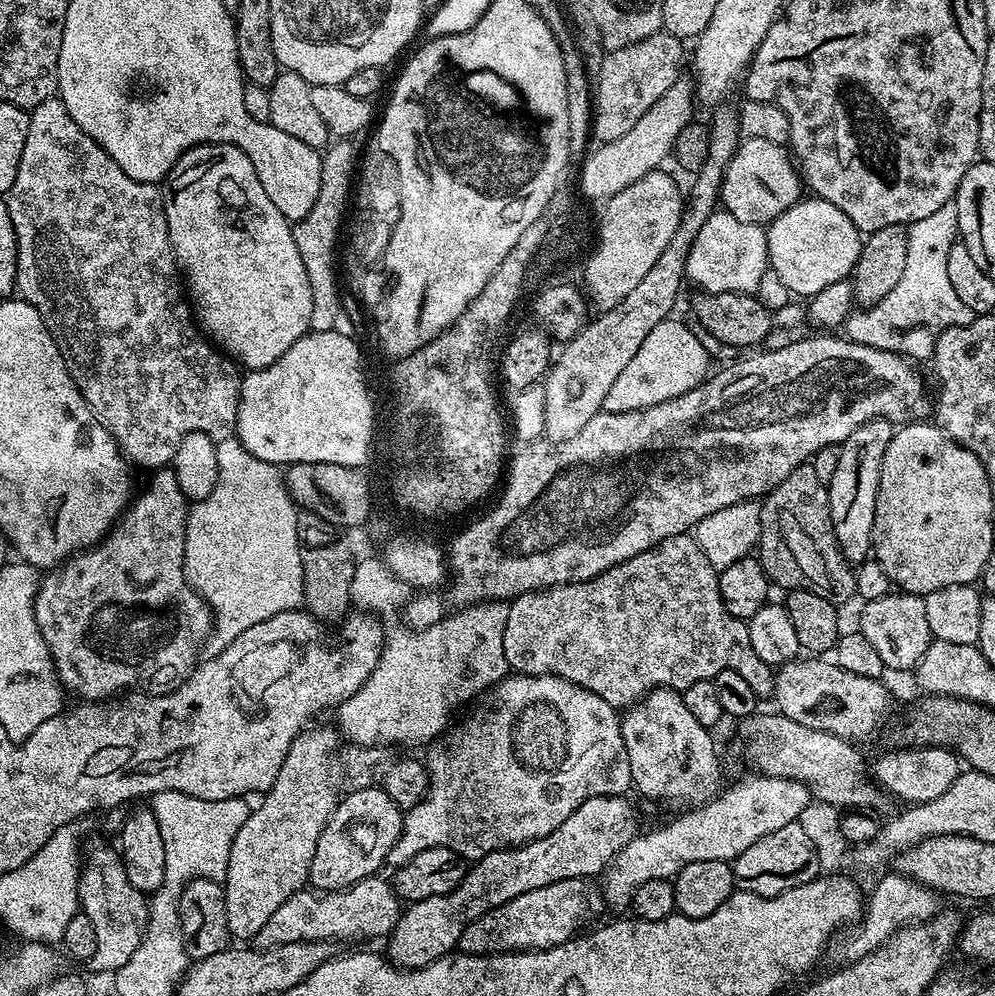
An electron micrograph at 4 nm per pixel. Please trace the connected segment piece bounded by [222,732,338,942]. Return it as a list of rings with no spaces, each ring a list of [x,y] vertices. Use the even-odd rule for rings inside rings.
[[[303,732],[296,736],[286,754],[286,762],[282,762],[282,770],[278,770],[278,778],[274,778],[271,788],[263,793],[261,800],[264,801],[249,811],[246,822],[232,839],[230,858],[222,883],[226,898],[228,935],[235,939],[237,936],[240,939],[237,941],[251,941],[258,934],[258,930],[262,930],[262,926],[270,922],[274,912],[292,894],[301,891],[309,883],[318,838],[338,803],[336,784],[332,781],[331,774],[324,769],[324,763],[329,763],[330,760],[327,750],[328,740],[324,740],[324,736],[320,736],[320,740],[312,740],[312,736],[306,736]],[[312,744],[320,744],[320,752],[308,752]]]

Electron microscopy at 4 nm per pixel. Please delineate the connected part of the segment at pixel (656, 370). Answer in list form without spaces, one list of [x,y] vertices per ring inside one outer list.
[[[676,318],[663,320],[650,334],[646,334],[646,342],[638,346],[638,354],[630,358],[626,370],[618,374],[614,386],[610,386],[610,394],[606,401],[609,412],[636,412],[640,408],[649,408],[655,404],[666,402],[675,396],[681,396],[704,383],[709,375],[708,360],[710,352],[690,329],[679,324]]]

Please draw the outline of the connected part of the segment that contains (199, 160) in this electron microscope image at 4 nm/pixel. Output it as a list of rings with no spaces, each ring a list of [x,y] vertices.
[[[200,144],[197,148],[190,148],[180,155],[178,162],[166,177],[167,184],[168,189],[165,187],[162,195],[168,237],[172,243],[172,254],[176,257],[179,271],[186,281],[186,292],[194,305],[194,316],[199,327],[229,357],[237,356],[245,364],[245,369],[265,368],[278,362],[278,358],[282,358],[282,354],[286,354],[286,350],[290,350],[290,346],[294,346],[294,342],[298,342],[298,338],[302,338],[305,332],[309,331],[310,310],[312,309],[310,278],[306,278],[306,266],[302,266],[302,254],[298,254],[298,246],[292,233],[293,225],[281,214],[278,206],[274,206],[274,202],[270,202],[270,198],[266,198],[266,190],[262,190],[262,182],[258,182],[258,174],[254,170],[254,162],[250,162],[250,158],[246,158],[246,154],[242,150],[238,150],[236,144]]]

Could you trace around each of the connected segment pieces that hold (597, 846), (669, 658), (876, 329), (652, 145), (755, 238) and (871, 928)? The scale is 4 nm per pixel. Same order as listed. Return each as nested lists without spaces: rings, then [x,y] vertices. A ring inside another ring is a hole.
[[[627,795],[590,798],[582,802],[558,830],[515,848],[499,848],[475,861],[454,890],[411,901],[386,938],[388,963],[405,970],[425,968],[430,962],[449,955],[459,945],[470,922],[482,918],[482,914],[502,906],[507,900],[518,898],[518,894],[530,894],[530,890],[563,880],[599,877],[614,856],[638,834],[636,808],[628,799]]]
[[[688,534],[666,538],[661,544],[648,548],[642,554],[638,554],[634,558],[616,564],[610,570],[598,574],[593,580],[579,580],[577,584],[557,584],[555,588],[546,588],[538,592],[527,592],[517,596],[507,605],[507,609],[508,617],[506,618],[502,643],[505,660],[513,673],[521,676],[561,676],[564,680],[574,682],[578,686],[598,694],[598,698],[602,698],[617,710],[627,709],[637,700],[643,700],[654,688],[683,690],[699,680],[712,681],[719,672],[727,668],[742,674],[742,678],[746,678],[746,682],[750,682],[750,687],[754,690],[757,698],[771,697],[774,692],[773,669],[766,662],[762,662],[758,658],[758,654],[754,654],[754,646],[750,646],[747,623],[734,618],[726,610],[720,593],[718,570],[714,566],[710,566],[710,558],[706,558],[706,554],[702,554],[702,550],[697,546],[695,539]]]
[[[951,200],[926,218],[909,225],[905,273],[901,281],[871,308],[857,309],[848,316],[844,323],[847,339],[855,344],[896,352],[910,360],[925,361],[931,359],[941,333],[954,325],[968,325],[975,319],[975,312],[958,298],[947,277],[949,250],[959,235],[957,224],[958,208],[956,202]],[[936,290],[942,292],[942,300],[934,304],[930,302],[934,300],[930,296]]]
[[[676,80],[674,86],[670,86],[670,90],[666,90],[666,94],[662,94],[662,98],[658,98],[658,102],[654,102],[654,106],[650,106],[650,110],[646,110],[638,122],[634,122],[630,134],[622,134],[622,138],[617,140],[603,141],[596,146],[600,148],[593,147],[587,153],[578,179],[583,195],[585,192],[592,200],[607,202],[614,194],[626,190],[626,186],[638,182],[638,178],[646,173],[657,171],[663,165],[660,163],[673,155],[678,134],[690,123],[691,116],[688,115],[694,105],[694,88],[686,80]]]
[[[717,210],[710,218],[706,218],[706,226],[698,230],[698,238],[694,238],[694,246],[690,246],[684,274],[689,281],[693,280],[704,294],[756,294],[762,276],[769,268],[767,231],[761,225],[738,222],[734,214]]]
[[[897,872],[882,877],[875,886],[871,896],[865,901],[864,911],[860,923],[845,931],[836,941],[836,948],[840,955],[847,956],[847,961],[862,959],[866,954],[872,953],[886,941],[892,939],[899,928],[905,927],[909,922],[926,921],[932,919],[939,911],[939,897],[937,893],[924,884],[910,879]]]

